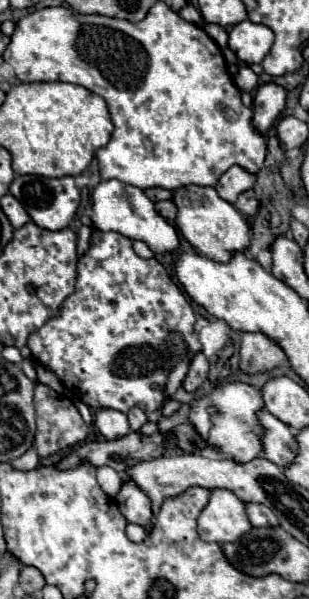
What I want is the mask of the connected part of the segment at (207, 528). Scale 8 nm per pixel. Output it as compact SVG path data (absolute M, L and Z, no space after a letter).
M210 491L210 501L198 517L198 533L204 541L238 541L252 525L244 513L244 503L230 491Z

